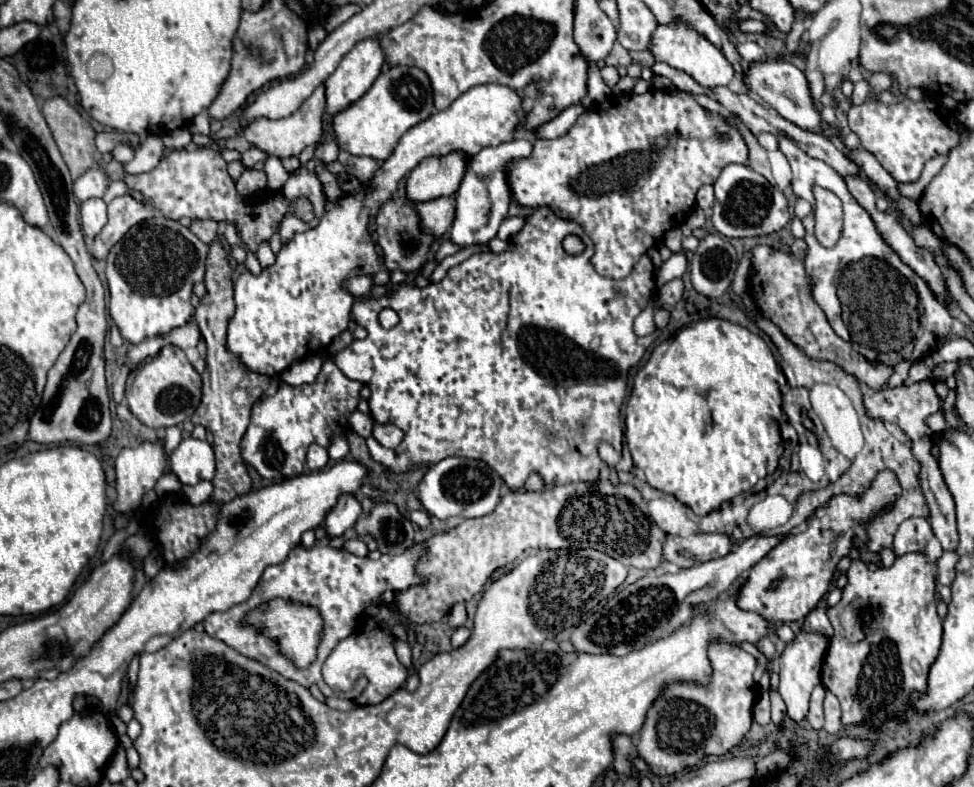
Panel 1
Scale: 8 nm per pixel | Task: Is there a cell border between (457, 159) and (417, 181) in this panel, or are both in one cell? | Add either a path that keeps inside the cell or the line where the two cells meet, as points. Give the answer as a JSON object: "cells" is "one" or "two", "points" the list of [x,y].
{"cells":"one","points":[[444,179]]}

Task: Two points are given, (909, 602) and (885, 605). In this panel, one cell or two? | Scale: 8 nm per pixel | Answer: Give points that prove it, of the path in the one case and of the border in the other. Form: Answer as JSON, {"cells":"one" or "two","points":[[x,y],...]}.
{"cells":"one","points":[[904,592]]}

